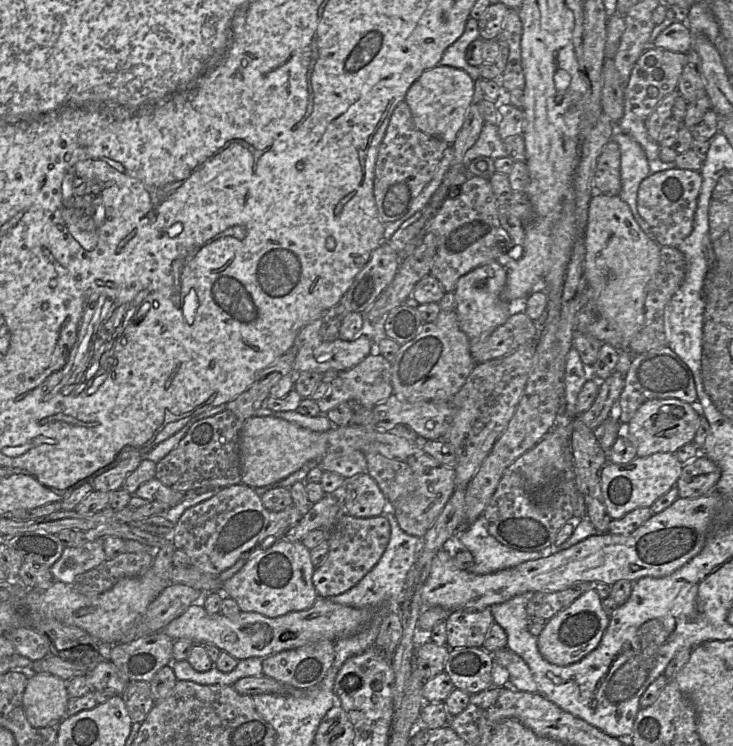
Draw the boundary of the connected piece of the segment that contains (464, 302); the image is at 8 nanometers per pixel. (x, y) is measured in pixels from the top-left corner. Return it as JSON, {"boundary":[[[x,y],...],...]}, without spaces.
{"boundary":[[[495,261],[479,266],[457,280],[453,292],[456,300],[455,312],[458,325],[470,343],[504,325],[510,317],[509,304],[503,298],[506,278],[507,269]]]}

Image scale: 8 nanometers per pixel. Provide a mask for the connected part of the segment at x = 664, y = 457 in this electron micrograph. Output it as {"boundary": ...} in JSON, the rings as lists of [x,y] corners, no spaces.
{"boundary":[[[654,453],[647,457],[637,456],[625,464],[608,461],[600,470],[600,485],[610,518],[621,519],[636,508],[650,508],[677,485],[683,466],[684,464],[671,453]]]}

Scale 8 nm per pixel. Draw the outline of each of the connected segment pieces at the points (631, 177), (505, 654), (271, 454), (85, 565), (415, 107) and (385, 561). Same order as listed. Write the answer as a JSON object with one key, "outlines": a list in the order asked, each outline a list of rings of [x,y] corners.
{"outlines":[[[[618,125],[612,141],[618,144],[621,151],[622,189],[618,196],[628,204],[635,220],[643,231],[651,239],[655,240],[650,226],[639,215],[637,208],[639,189],[643,182],[651,175],[646,152],[634,138],[621,131]]],[[[505,647],[491,653],[493,662],[504,666],[509,672],[508,686],[517,691],[537,692],[537,685],[525,661]]],[[[254,415],[244,421],[240,434],[241,483],[253,489],[272,485],[287,478],[308,461],[322,460],[335,452],[349,453],[358,450],[363,453],[379,453],[406,462],[411,456],[426,454],[422,449],[422,440],[426,439],[408,440],[391,431],[358,424],[334,426],[327,431],[316,432],[281,418]]],[[[103,538],[88,539],[79,547],[65,547],[61,557],[50,567],[55,581],[72,585],[76,578],[107,560]]],[[[437,65],[427,71],[408,89],[404,102],[411,110],[416,129],[446,142],[454,143],[462,128],[474,95],[475,81],[462,69]]],[[[389,503],[385,516],[391,529],[385,552],[378,563],[354,587],[342,594],[328,598],[334,603],[354,608],[376,607],[385,605],[390,601],[396,601],[402,592],[407,574],[414,564],[418,549],[421,546],[421,538],[409,535],[400,528],[393,514],[391,503]]]]}

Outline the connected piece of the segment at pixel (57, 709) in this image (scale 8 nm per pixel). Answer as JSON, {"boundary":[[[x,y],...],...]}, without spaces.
{"boundary":[[[45,674],[28,677],[23,693],[23,708],[33,728],[43,728],[65,718],[69,700],[67,681]]]}

